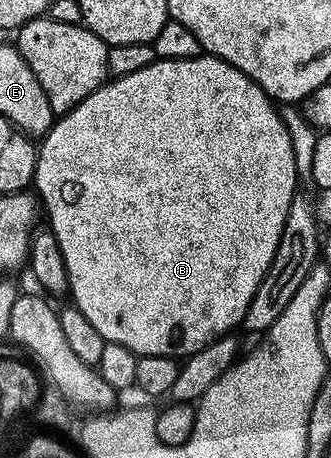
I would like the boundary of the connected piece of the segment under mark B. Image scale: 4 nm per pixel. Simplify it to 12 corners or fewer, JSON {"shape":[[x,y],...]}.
{"shape":[[156,60],[33,186],[106,342],[242,323],[297,191],[273,99]]}

